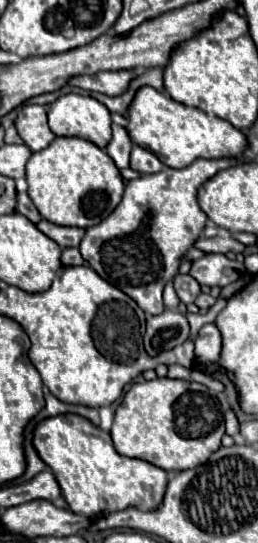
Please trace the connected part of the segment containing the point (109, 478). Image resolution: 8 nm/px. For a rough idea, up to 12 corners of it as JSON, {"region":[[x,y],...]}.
{"region":[[64,413],[32,439],[74,513],[156,509],[166,471]]}

